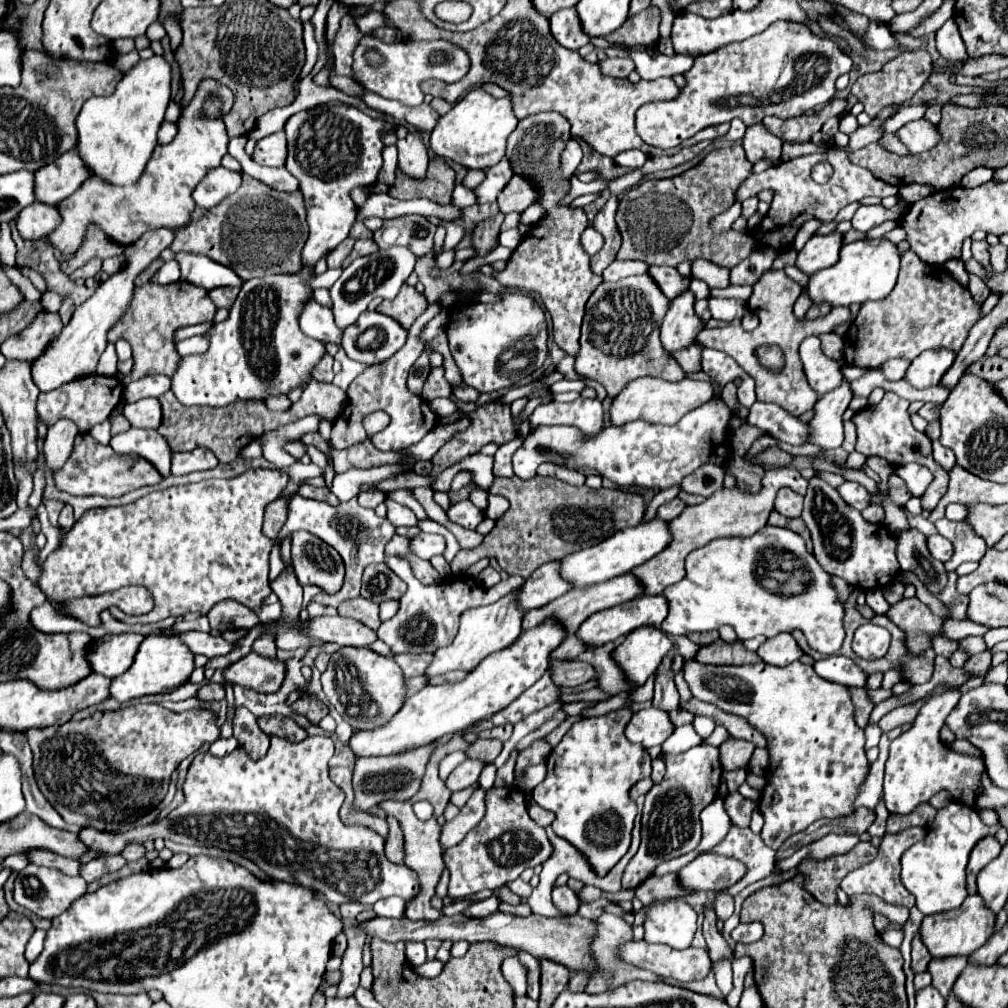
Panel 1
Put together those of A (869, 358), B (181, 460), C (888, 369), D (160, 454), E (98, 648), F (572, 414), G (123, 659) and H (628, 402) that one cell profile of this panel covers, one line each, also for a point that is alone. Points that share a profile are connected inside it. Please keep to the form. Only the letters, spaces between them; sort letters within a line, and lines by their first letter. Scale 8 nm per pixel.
A
B
C
D
E G
F
H

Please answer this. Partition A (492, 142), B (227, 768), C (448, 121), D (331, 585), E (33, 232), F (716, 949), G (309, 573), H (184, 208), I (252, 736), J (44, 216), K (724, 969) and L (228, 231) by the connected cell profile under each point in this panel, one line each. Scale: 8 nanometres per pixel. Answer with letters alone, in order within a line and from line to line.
A C
B
D G
E J
F
H
I
K
L

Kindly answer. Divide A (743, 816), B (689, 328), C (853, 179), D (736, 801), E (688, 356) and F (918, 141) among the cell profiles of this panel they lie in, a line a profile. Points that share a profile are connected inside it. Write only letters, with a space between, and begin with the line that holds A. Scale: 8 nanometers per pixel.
A D
B
C
E
F

